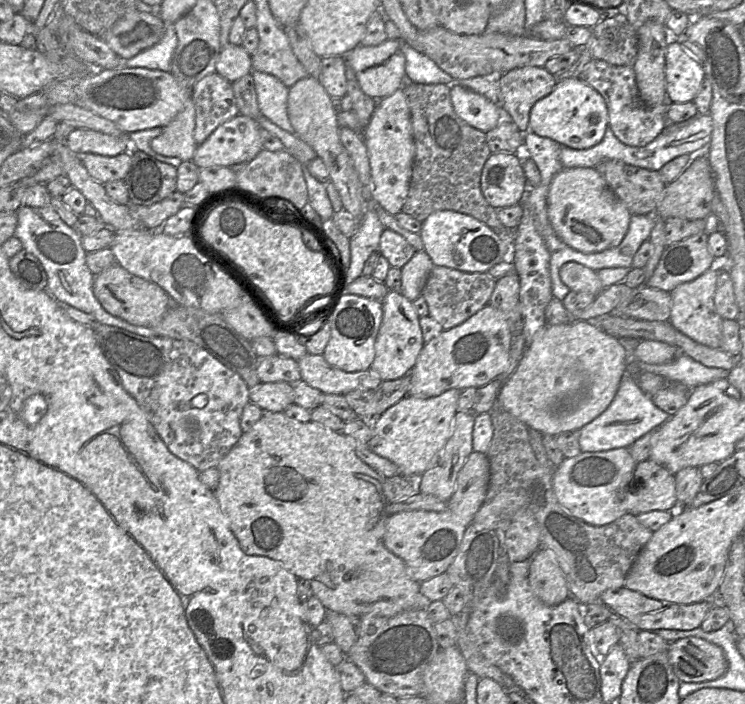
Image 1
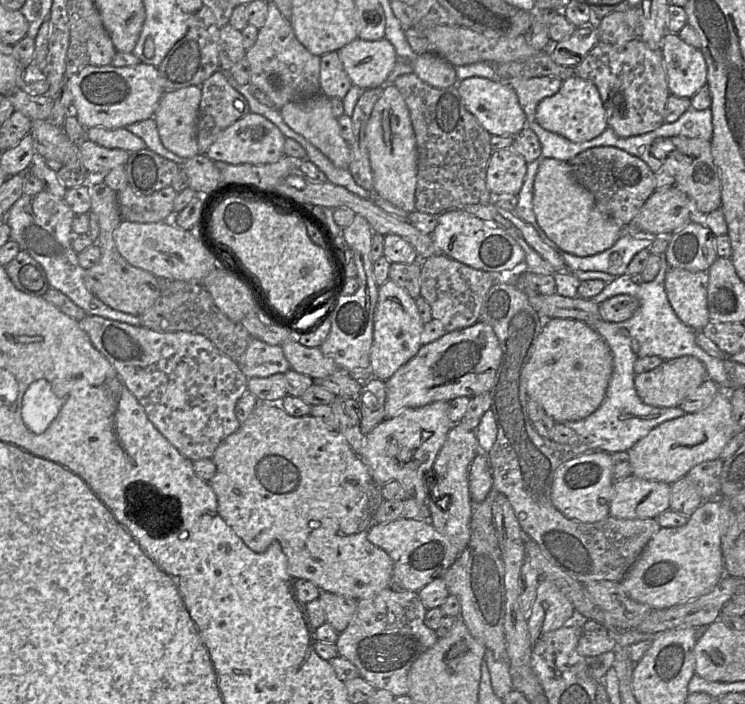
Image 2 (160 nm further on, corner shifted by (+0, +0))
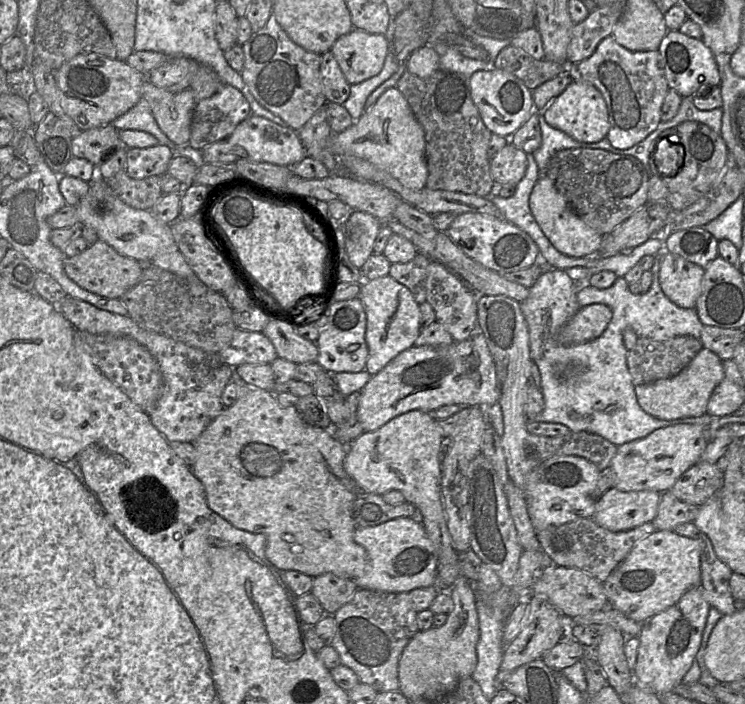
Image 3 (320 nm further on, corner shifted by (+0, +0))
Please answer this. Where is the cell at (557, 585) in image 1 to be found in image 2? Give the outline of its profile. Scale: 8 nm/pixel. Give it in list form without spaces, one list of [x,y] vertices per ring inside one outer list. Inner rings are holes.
[[[540,579],[536,597],[527,614],[532,646],[545,633],[562,627],[574,612],[573,604],[551,581]]]

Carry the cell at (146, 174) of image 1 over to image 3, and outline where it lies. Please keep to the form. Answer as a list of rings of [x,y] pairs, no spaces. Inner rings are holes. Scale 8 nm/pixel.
[[[165,145],[128,148],[126,172],[133,179],[162,176],[167,173],[169,162],[174,156],[174,152]]]

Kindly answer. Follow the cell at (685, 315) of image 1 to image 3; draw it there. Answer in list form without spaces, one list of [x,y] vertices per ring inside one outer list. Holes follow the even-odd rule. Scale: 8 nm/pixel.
[[[666,251],[660,261],[660,286],[677,306],[695,308],[702,292],[704,272],[703,267]]]

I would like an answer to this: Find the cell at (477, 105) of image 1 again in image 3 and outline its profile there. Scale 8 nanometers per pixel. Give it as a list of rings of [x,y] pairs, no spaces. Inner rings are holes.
[[[503,69],[478,70],[469,77],[469,85],[472,100],[492,133],[510,138],[535,111],[532,90]]]

